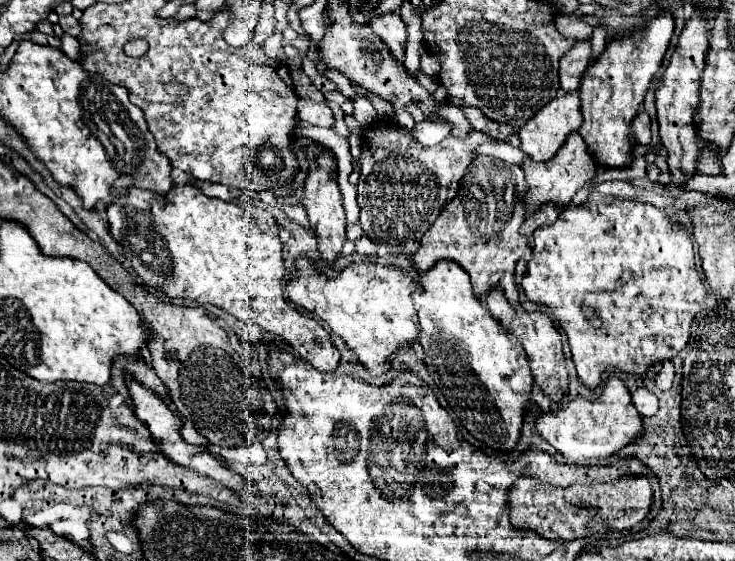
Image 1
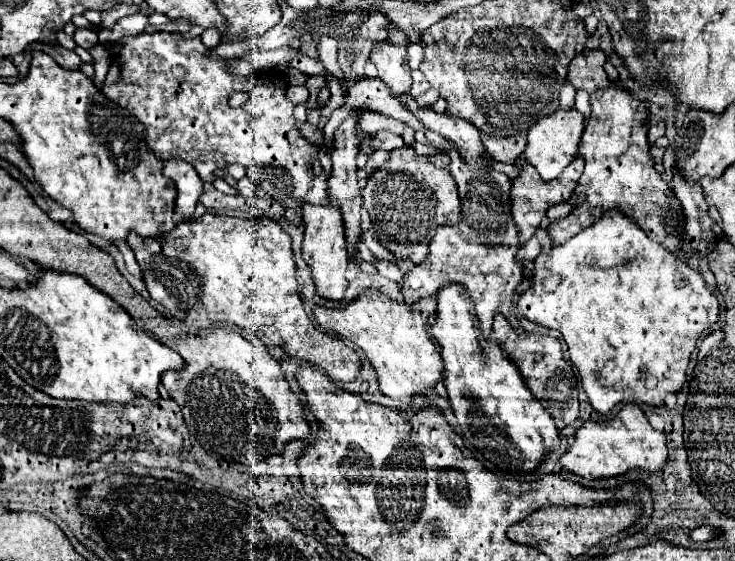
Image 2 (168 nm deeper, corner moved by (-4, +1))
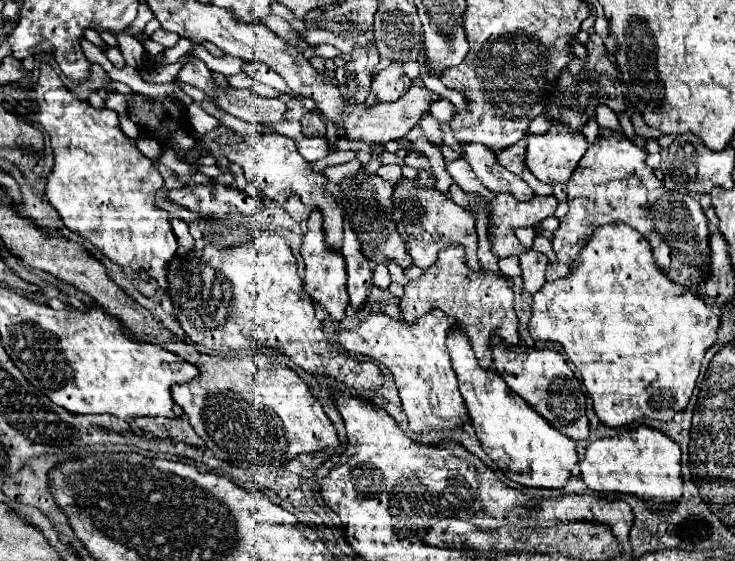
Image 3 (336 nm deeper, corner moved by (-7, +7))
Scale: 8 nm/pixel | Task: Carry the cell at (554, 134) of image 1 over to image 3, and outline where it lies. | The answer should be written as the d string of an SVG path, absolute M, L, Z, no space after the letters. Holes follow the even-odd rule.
M555 123L543 135L529 135L527 137L527 157L525 165L533 171L533 175L543 183L565 183L569 175L575 171L579 159L587 151L587 137L581 131L571 129L567 123Z

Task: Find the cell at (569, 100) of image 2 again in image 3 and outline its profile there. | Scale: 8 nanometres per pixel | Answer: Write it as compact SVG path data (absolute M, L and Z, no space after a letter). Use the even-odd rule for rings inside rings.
M543 113L543 115L539 115L539 117L529 125L529 133L545 133L551 125L553 125L553 121Z

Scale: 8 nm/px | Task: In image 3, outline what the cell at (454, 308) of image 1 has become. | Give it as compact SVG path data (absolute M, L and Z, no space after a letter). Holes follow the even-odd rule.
M453 323L453 327L449 329L447 347L451 353L453 369L459 379L459 391L465 401L465 407L467 407L467 411L477 411L477 437L479 437L483 451L515 483L521 483L527 487L563 487L567 477L575 471L575 465L579 461L577 451L575 451L577 443L573 439L569 439L565 433L557 431L545 417L541 417L529 403L525 403L525 399L521 399L515 391L511 391L505 385L505 379L501 377L501 373L491 371L491 369L481 369L481 365L473 353L471 341L459 323Z

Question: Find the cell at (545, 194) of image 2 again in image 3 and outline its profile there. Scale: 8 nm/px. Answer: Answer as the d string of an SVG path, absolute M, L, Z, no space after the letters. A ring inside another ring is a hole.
M499 193L491 201L493 227L489 227L489 237L493 253L497 257L511 257L525 251L515 237L517 227L535 227L541 219L555 213L559 201L555 195L533 195L529 201L517 201L509 193Z

